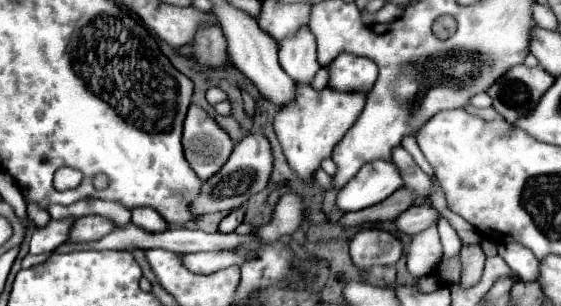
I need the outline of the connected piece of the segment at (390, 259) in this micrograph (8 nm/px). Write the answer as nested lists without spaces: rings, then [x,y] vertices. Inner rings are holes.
[[[360,229],[350,241],[352,261],[360,269],[372,265],[394,265],[404,253],[404,243],[382,229]]]

